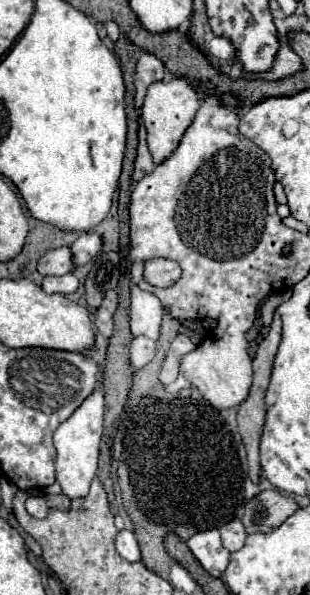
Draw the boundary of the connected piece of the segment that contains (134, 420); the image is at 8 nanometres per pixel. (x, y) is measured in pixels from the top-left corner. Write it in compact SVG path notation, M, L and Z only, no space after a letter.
M164 314L156 358L134 374L134 384L122 420L124 452L118 464L124 508L134 524L142 550L142 562L158 576L168 578L172 558L164 548L164 536L174 532L190 538L198 530L220 528L234 518L244 498L244 474L232 434L220 412L206 400L178 400L158 380L160 364L180 322Z

